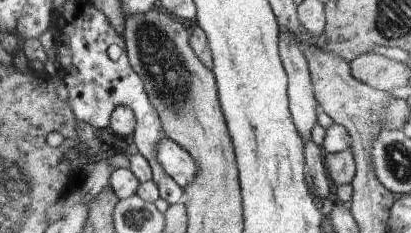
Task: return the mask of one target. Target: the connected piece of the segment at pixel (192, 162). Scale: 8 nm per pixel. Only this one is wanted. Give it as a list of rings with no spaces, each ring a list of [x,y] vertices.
[[[168,137],[161,142],[157,150],[157,160],[170,178],[182,189],[189,186],[197,176],[197,162],[179,143]]]

